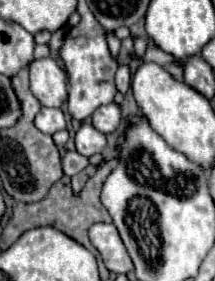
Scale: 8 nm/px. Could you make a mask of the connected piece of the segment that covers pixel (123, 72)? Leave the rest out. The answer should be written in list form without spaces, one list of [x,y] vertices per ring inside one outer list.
[[[118,65],[118,71],[116,71],[116,87],[118,87],[120,93],[126,93],[128,91],[128,81],[132,81],[130,67],[128,65]]]

